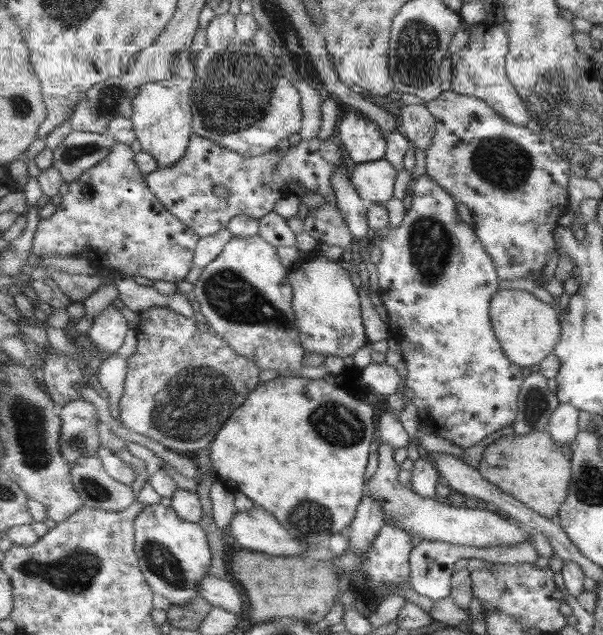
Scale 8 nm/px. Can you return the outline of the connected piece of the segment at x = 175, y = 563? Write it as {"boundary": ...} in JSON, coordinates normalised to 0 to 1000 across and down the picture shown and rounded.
{"boundary":[[[249,794],[242,797],[224,820],[224,868],[231,874],[232,894],[237,896],[245,918],[257,937],[265,937],[277,943],[279,953],[289,951],[307,957],[317,946],[332,939],[330,918],[338,907],[348,902],[353,883],[350,861],[338,831],[328,824],[318,824],[302,817],[287,795],[272,797],[267,794]]]}

